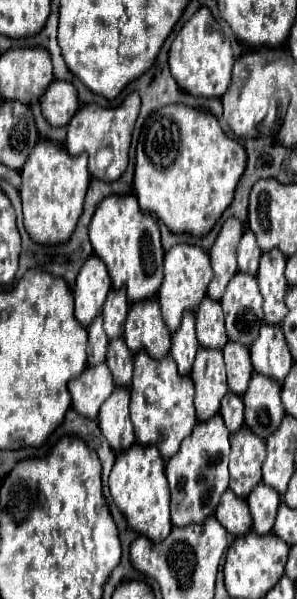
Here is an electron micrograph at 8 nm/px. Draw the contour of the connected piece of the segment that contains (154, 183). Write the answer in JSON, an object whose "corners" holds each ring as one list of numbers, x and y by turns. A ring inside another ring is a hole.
{"corners":[[165,105,151,113,141,129,135,155,133,191,139,199,141,209,163,221,169,227,169,231,205,235,213,229,217,219,233,201,233,193,243,175,245,161,245,149,223,133,213,113,199,111,189,105]]}

